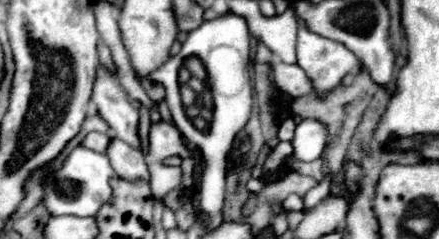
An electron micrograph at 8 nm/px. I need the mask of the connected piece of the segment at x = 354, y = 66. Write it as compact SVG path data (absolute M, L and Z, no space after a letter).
M297 17L297 25L299 25L299 37L297 37L297 65L311 77L313 81L313 89L317 95L325 95L329 93L335 85L341 83L341 79L351 73L351 71L361 71L361 61L357 59L357 55L353 55L345 45L333 41L333 39L325 39L313 31L309 31L309 27L305 27L305 21Z

